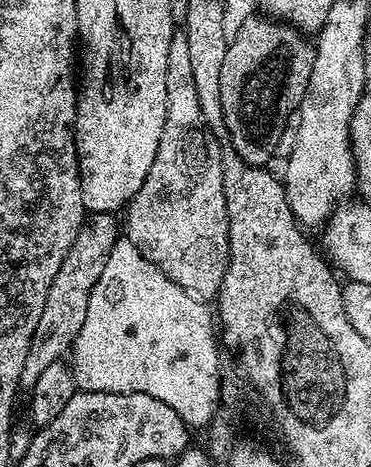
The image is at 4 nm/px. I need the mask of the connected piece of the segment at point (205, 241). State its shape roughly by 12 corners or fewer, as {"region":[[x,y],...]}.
{"region":[[186,32],[125,237],[183,289],[219,294],[231,258],[221,151]]}

